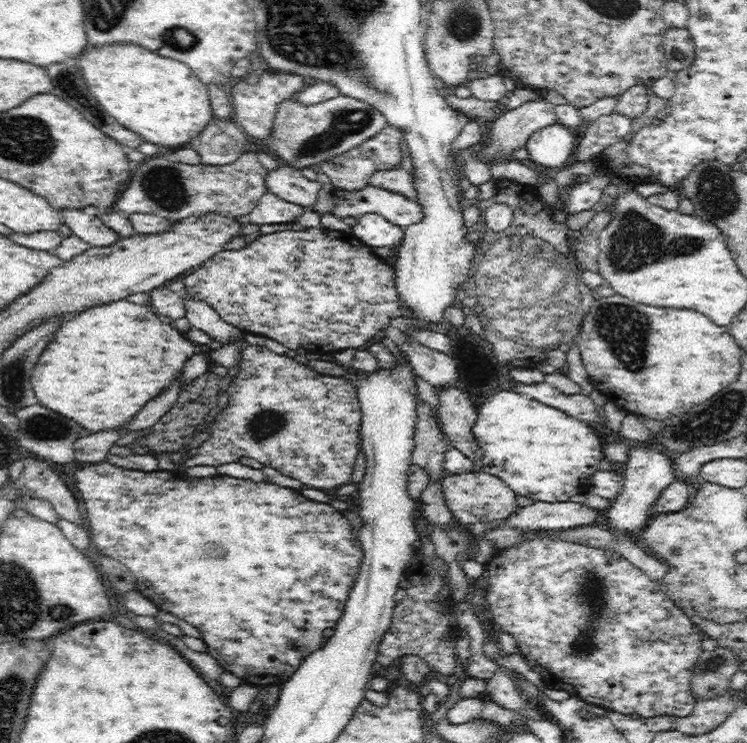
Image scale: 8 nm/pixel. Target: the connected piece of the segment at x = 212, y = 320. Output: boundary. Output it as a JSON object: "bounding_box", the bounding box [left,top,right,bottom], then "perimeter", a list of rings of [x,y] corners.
{"bounding_box":[184,298,243,346],"perimeter":[[[184,298],[185,317],[191,326],[206,332],[214,342],[213,346],[228,344],[236,338],[243,338],[243,331],[226,322],[207,302]]]}

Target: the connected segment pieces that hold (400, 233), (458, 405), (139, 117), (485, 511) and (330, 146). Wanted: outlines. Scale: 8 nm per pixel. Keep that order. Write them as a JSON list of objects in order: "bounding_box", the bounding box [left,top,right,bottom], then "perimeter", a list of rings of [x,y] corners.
[{"bounding_box":[352,212,404,247],"perimeter":[[[373,212],[361,214],[358,223],[352,227],[352,232],[369,247],[396,247],[404,236],[404,228]]]},{"bounding_box":[436,388,482,462],"perimeter":[[[456,388],[438,390],[440,407],[436,410],[445,440],[472,462],[481,461],[482,449],[473,433],[478,414],[478,404]]]},{"bounding_box":[80,46,214,149],"perimeter":[[[104,46],[104,48],[88,48],[86,54],[80,58],[80,68],[84,74],[85,84],[92,90],[92,94],[100,100],[104,110],[112,114],[122,126],[134,130],[142,138],[146,138],[152,144],[162,144],[162,146],[178,146],[177,149],[192,145],[198,138],[200,132],[206,128],[206,125],[214,119],[212,105],[208,98],[208,88],[202,84],[192,70],[176,60],[170,58],[158,58],[154,52],[142,48],[142,46]]]},{"bounding_box":[440,470,519,525],"perimeter":[[[444,470],[444,478],[442,478],[442,484],[440,484],[440,488],[443,491],[446,505],[452,514],[454,514],[455,520],[469,525],[476,524],[478,522],[492,524],[493,521],[496,520],[502,520],[506,523],[506,520],[519,510],[519,506],[516,502],[516,494],[501,478],[498,478],[492,474],[488,474],[484,471],[470,471],[462,475],[450,475],[445,474],[445,472],[446,470]]]},{"bounding_box":[262,94,386,169],"perimeter":[[[344,94],[313,105],[304,105],[292,98],[276,106],[269,139],[262,141],[262,146],[294,168],[318,169],[322,162],[361,146],[382,128],[386,128],[386,125],[386,117],[372,105]]]}]

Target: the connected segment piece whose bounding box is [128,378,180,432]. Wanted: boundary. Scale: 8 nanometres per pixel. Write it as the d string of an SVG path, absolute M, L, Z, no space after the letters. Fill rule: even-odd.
M180 378L174 380L172 386L170 386L166 392L162 392L158 398L150 400L150 402L148 402L148 404L146 404L146 406L144 406L132 420L130 420L128 432L154 426L154 424L156 424L156 422L158 422L158 420L172 408L172 404L176 402L178 394L180 394Z

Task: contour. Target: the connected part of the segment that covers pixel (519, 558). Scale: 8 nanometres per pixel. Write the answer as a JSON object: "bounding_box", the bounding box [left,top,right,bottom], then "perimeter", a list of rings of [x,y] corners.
{"bounding_box":[485,531,704,718],"perimeter":[[[542,531],[538,535],[530,535],[529,532],[524,540],[520,540],[518,546],[498,550],[493,558],[485,563],[485,571],[488,577],[485,601],[488,604],[488,610],[493,614],[494,622],[502,627],[502,631],[514,636],[518,652],[526,658],[526,662],[534,672],[540,674],[545,687],[554,688],[554,690],[566,690],[571,694],[578,694],[587,703],[618,711],[622,714],[631,715],[636,712],[644,718],[658,715],[687,717],[693,713],[697,700],[691,695],[690,683],[693,666],[696,664],[699,654],[704,651],[701,647],[704,636],[696,629],[688,616],[675,605],[673,600],[670,600],[663,593],[659,583],[653,581],[642,570],[626,561],[626,558],[616,552],[602,550],[595,548],[595,546],[554,539],[554,532]]]}

